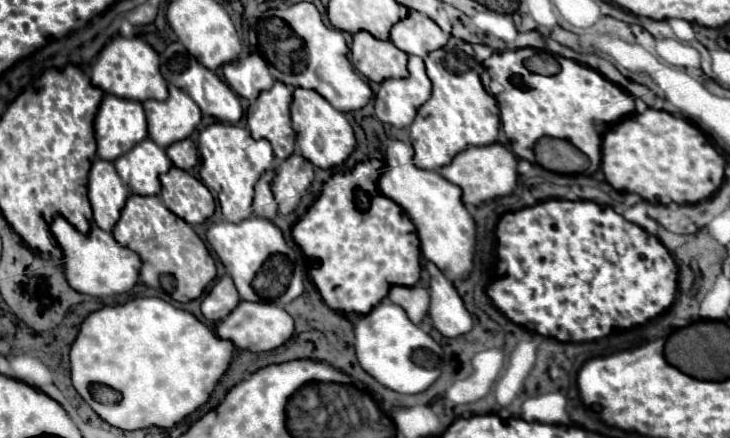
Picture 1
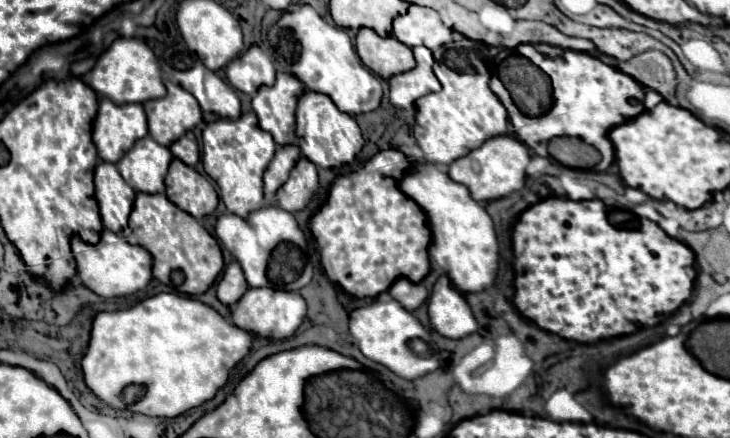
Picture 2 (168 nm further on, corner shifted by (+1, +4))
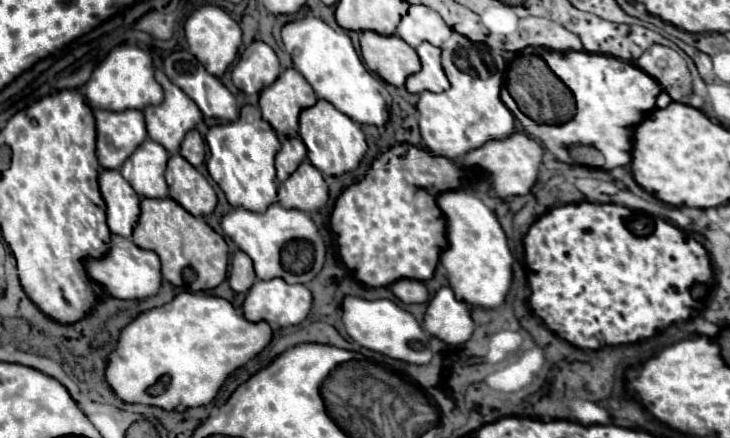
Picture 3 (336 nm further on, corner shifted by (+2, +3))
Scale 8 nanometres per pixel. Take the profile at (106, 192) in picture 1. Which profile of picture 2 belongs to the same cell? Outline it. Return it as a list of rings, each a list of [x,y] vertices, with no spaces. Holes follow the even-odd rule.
[[[101,161],[95,167],[95,197],[99,201],[99,213],[105,229],[121,233],[127,227],[135,191],[123,181],[113,163]]]

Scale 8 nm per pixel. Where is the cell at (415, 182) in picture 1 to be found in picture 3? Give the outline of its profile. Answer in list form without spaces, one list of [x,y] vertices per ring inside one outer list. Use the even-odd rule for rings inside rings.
[[[456,188],[436,196],[438,208],[446,216],[446,240],[448,246],[440,254],[440,262],[446,268],[450,288],[456,298],[470,306],[498,308],[504,304],[504,296],[512,282],[512,254],[506,242],[506,234],[496,220],[494,212],[484,206],[474,190]]]

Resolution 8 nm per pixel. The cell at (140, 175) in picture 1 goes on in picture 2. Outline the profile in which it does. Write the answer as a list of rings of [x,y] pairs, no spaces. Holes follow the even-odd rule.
[[[149,135],[139,139],[129,153],[117,163],[121,177],[135,191],[141,193],[165,193],[165,175],[173,153],[159,145]]]

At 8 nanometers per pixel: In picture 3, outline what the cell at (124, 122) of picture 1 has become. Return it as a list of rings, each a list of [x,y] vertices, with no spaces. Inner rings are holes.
[[[94,110],[96,118],[96,156],[102,168],[118,170],[122,162],[146,138],[146,124],[140,110],[108,112]]]

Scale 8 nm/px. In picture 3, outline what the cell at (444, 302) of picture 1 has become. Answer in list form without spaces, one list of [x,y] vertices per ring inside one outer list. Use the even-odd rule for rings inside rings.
[[[448,286],[440,288],[430,300],[424,316],[424,328],[446,344],[462,344],[474,332],[470,306],[454,298]]]

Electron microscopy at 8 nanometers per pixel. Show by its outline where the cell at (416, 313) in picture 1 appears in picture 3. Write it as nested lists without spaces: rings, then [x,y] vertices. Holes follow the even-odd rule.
[[[398,280],[392,284],[392,292],[404,304],[416,304],[428,300],[428,290],[418,280]]]

